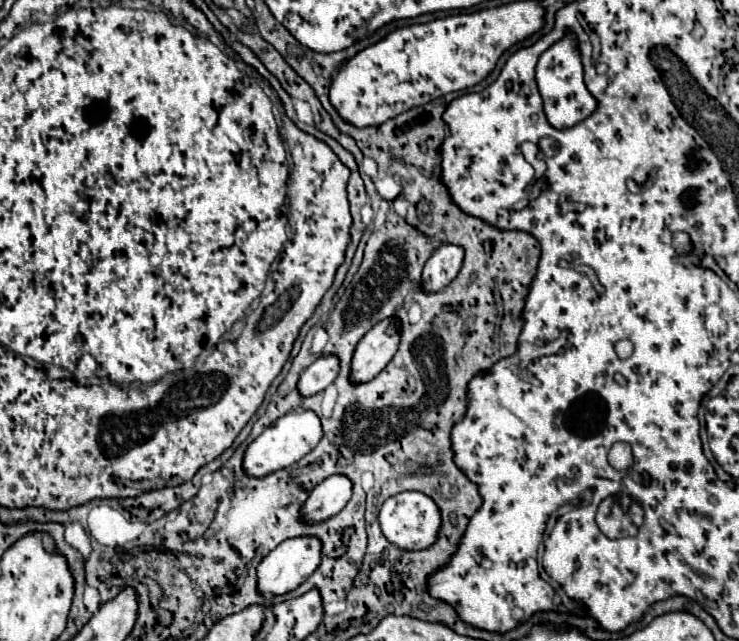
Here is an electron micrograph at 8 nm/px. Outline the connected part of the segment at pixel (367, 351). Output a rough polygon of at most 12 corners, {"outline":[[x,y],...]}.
{"outline":[[395,318],[377,322],[357,344],[351,380],[373,380],[399,346]]}

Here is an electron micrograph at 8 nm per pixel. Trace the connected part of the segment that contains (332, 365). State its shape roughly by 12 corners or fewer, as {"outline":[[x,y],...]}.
{"outline":[[323,354],[301,374],[299,392],[313,396],[339,374],[339,358]]}

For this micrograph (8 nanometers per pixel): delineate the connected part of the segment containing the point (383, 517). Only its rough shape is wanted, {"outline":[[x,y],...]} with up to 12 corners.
{"outline":[[401,492],[379,510],[383,536],[401,550],[425,550],[441,530],[439,506]]}

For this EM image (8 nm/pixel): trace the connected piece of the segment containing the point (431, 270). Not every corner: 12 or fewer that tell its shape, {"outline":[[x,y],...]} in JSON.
{"outline":[[443,242],[427,260],[423,288],[443,290],[461,270],[463,246]]}

